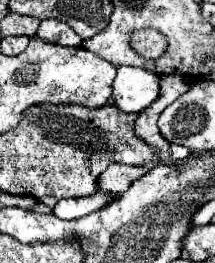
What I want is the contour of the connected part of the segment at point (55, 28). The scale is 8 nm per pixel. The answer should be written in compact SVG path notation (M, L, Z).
M60 20L40 22L36 36L50 44L60 44L60 46L80 46L82 44L82 38L74 36L72 28L68 28L68 24L60 22Z

